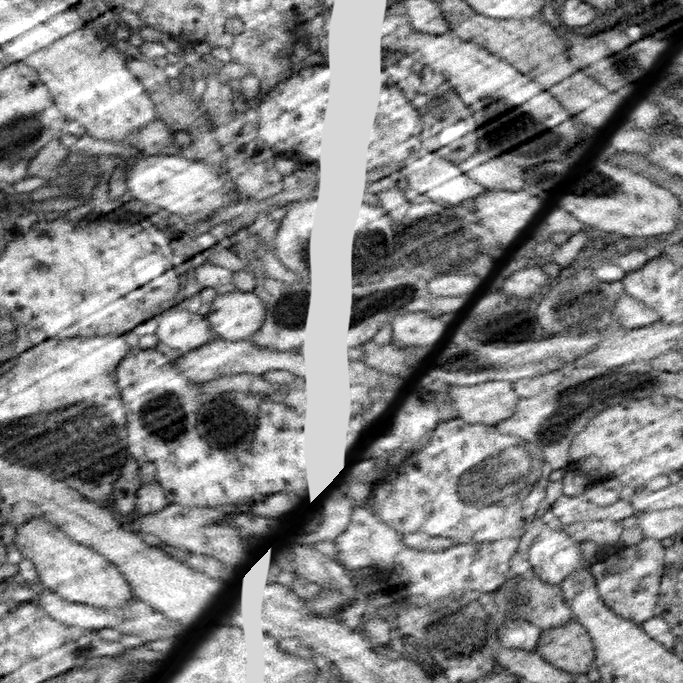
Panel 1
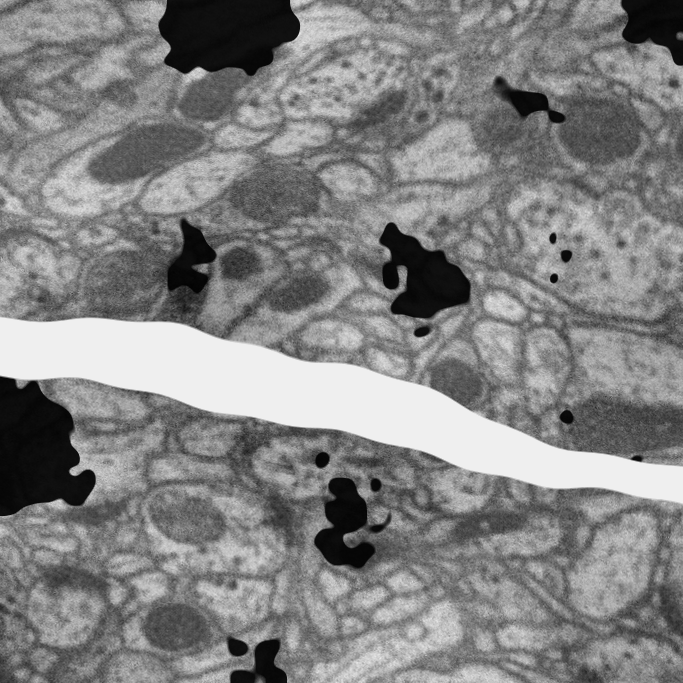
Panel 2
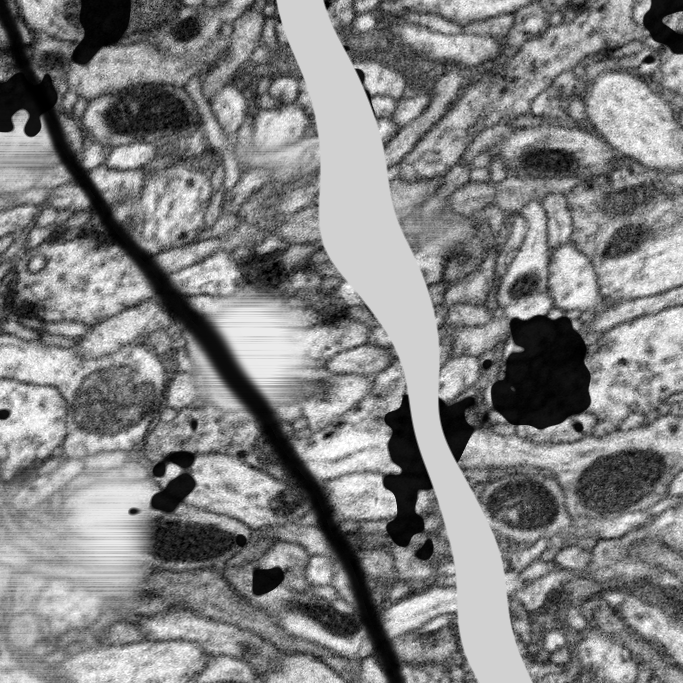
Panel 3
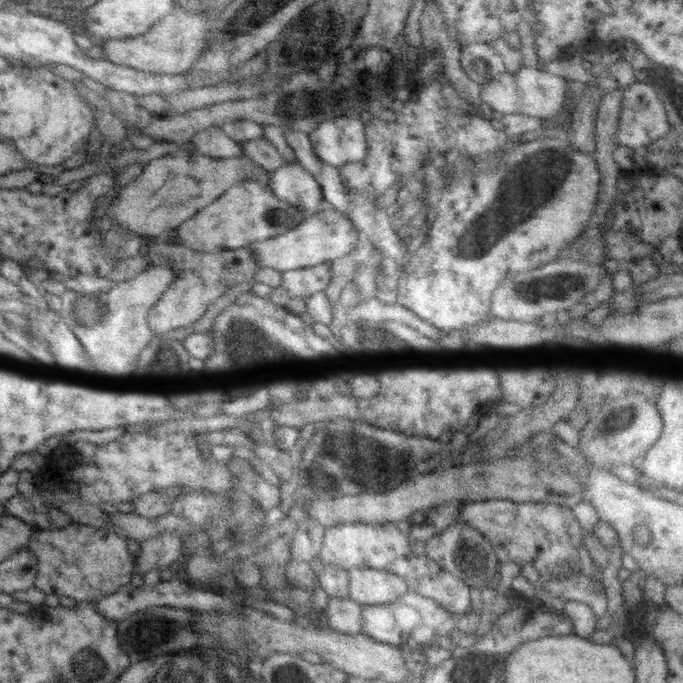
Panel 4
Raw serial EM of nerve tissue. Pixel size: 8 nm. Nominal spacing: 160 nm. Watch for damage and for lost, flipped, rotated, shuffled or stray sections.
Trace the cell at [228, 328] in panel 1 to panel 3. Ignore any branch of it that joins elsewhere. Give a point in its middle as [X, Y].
[460, 374]

